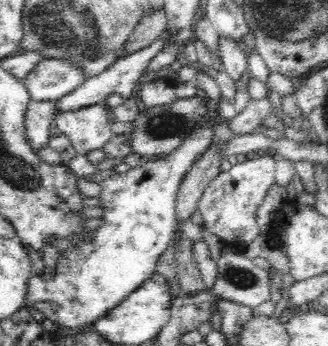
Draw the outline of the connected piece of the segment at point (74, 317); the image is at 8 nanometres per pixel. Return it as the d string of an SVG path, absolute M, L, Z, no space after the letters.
M202 121L198 127L194 127L190 133L186 135L186 139L182 141L180 147L176 147L174 151L165 155L164 158L160 159L150 159L143 160L143 163L135 168L130 168L127 172L117 173L113 172L111 176L104 181L101 181L99 185L101 186L101 192L98 195L99 200L102 206L102 216L103 224L96 229L96 231L90 232L92 234L93 240L91 242L86 242L85 238L83 239L82 245L78 248L69 247L63 254L60 253L60 257L57 261L57 266L53 274L48 274L48 272L43 272L43 274L36 274L30 279L28 279L28 293L26 293L26 306L25 307L35 307L40 312L40 318L50 319L54 324L59 325L59 327L68 327L68 329L80 329L85 325L93 325L97 319L100 319L103 315L106 315L107 311L110 311L110 308L116 307L123 299L126 299L127 295L130 295L130 292L136 291L146 279L148 279L154 272L158 263L158 260L162 256L162 253L172 246L173 236L174 236L174 227L176 227L176 198L177 191L180 187L180 182L183 181L184 176L187 174L187 171L190 169L190 166L206 151L206 148L209 147L213 138L213 129L216 123L214 121Z

